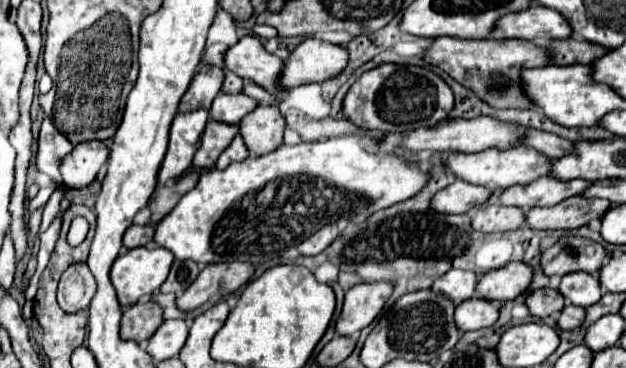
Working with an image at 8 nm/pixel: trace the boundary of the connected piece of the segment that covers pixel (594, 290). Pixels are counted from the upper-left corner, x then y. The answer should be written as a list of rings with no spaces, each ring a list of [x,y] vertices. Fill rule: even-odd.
[[[584,271],[580,273],[568,273],[562,277],[558,291],[564,295],[564,299],[578,307],[590,307],[600,301],[600,281]]]

